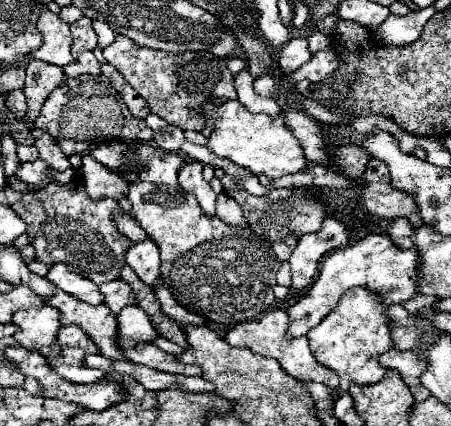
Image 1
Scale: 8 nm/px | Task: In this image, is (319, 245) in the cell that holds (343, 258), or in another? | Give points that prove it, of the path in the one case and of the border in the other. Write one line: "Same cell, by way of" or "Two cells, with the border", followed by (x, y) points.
Two cells, with the border (308, 289), (313, 285), (323, 258), (329, 252), (334, 252), (348, 246), (350, 243)

